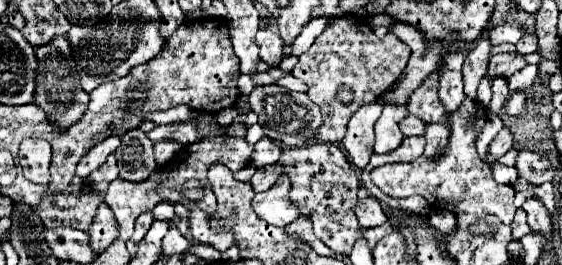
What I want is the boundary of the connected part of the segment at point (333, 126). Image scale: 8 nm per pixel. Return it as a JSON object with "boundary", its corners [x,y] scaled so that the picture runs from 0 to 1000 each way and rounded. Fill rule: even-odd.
{"boundary":[[[596,68],[596,75],[589,75],[589,83],[582,91],[582,106],[575,113],[575,128],[557,158],[557,174],[553,174],[543,204],[532,211],[532,234],[528,234],[528,249],[521,257],[521,272],[518,272],[525,294],[539,302],[539,309],[550,325],[550,347],[546,347],[550,370],[553,370],[560,392],[568,392],[568,408],[571,408],[575,475],[568,483],[568,498],[564,498],[560,521],[568,521],[568,528],[575,528],[575,536],[607,536],[610,513],[614,513],[614,483],[617,483],[621,445],[625,445],[646,392],[674,377],[678,355],[681,355],[685,340],[692,340],[696,317],[703,317],[703,302],[717,279],[717,264],[721,264],[721,249],[724,249],[724,234],[728,234],[728,211],[731,211],[731,181],[728,181],[721,158],[706,151],[706,136],[699,136],[696,121],[689,121],[685,143],[671,143],[671,136],[660,121],[660,98],[657,98],[653,83],[646,83],[646,75],[632,75],[632,68]],[[610,317],[617,317],[617,325],[628,332],[628,362],[632,362],[632,370],[628,370],[625,392],[607,392],[607,385],[600,377],[600,332],[610,325]]]}

